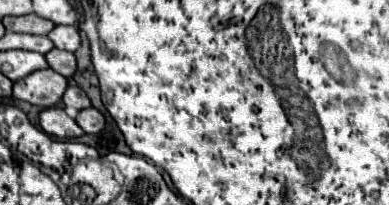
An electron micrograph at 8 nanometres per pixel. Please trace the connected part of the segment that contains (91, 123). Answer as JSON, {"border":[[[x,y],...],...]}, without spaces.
{"border":[[[88,107],[84,111],[78,111],[78,115],[74,117],[74,121],[82,127],[84,133],[98,133],[98,131],[104,129],[104,117],[94,107]]]}

